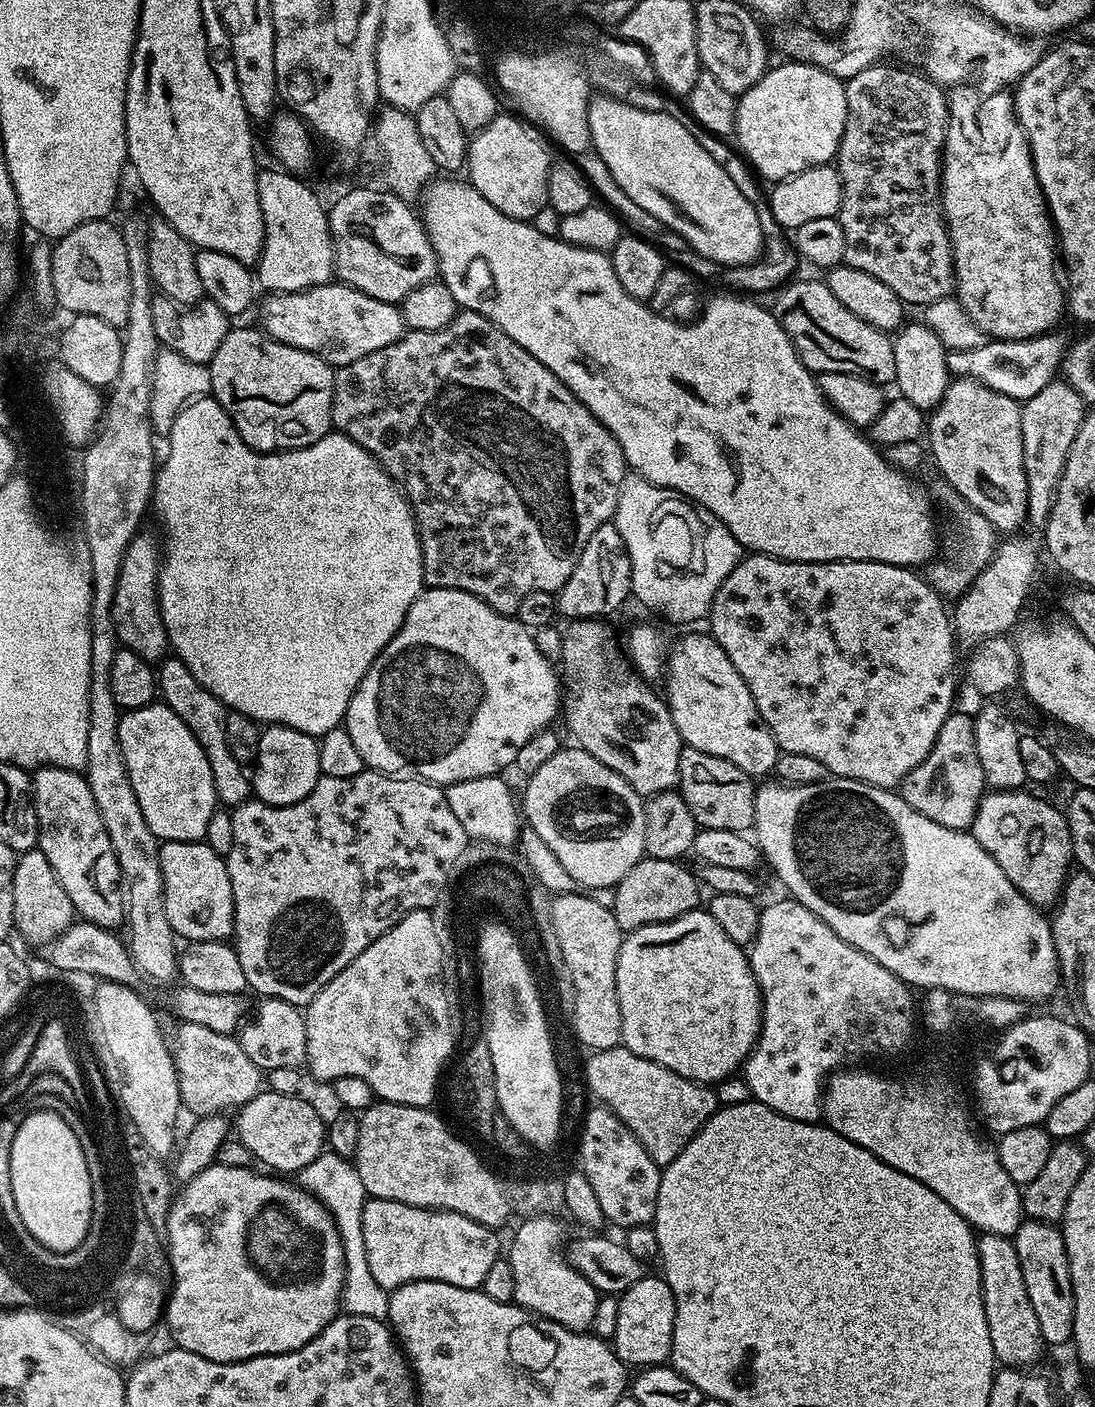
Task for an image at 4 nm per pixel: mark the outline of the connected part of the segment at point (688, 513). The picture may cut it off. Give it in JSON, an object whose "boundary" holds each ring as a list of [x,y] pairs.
{"boundary":[[[628,474],[624,481],[619,481],[618,491],[616,494],[616,514],[614,523],[618,534],[622,534],[622,542],[626,546],[626,554],[629,556],[630,566],[632,567],[632,586],[631,595],[640,599],[648,608],[653,608],[656,612],[661,612],[668,620],[673,620],[676,624],[688,624],[691,620],[700,620],[709,615],[712,611],[712,600],[716,597],[718,586],[722,586],[722,582],[726,582],[726,578],[730,574],[730,570],[734,570],[734,566],[738,566],[738,562],[742,559],[742,549],[739,542],[734,538],[734,534],[730,534],[730,530],[723,524],[718,517],[710,514],[706,509],[701,508],[692,503],[690,500],[683,498],[669,498],[670,493],[667,488],[655,488],[649,480],[643,480],[641,476]]]}

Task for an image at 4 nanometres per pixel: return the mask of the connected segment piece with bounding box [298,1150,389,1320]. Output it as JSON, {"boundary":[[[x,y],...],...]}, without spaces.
{"boundary":[[[331,1150],[320,1153],[320,1157],[310,1166],[298,1173],[299,1187],[311,1192],[316,1199],[323,1202],[332,1213],[336,1229],[340,1232],[340,1241],[344,1247],[344,1295],[342,1308],[349,1316],[365,1316],[375,1320],[384,1320],[388,1314],[389,1293],[370,1274],[370,1262],[366,1262],[366,1242],[362,1242],[362,1210],[364,1201],[369,1199],[368,1191],[358,1178],[358,1170],[352,1160],[335,1156]]]}

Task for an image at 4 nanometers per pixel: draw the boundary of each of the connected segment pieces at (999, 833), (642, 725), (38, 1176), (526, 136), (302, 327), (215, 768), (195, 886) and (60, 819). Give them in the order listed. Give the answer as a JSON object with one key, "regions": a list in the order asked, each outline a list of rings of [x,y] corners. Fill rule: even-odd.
{"regions":[[[[992,790],[982,799],[976,811],[976,817],[970,829],[972,837],[1002,866],[1002,874],[1014,882],[1014,886],[1026,897],[1031,904],[1037,906],[1055,905],[1064,890],[1064,883],[1068,881],[1070,869],[1074,864],[1072,855],[1072,839],[1068,829],[1068,818],[1052,804],[1031,796],[1028,790]]],[[[573,619],[568,624],[564,632],[564,645],[562,646],[562,654],[559,663],[564,664],[564,672],[562,668],[562,684],[566,689],[566,695],[562,700],[562,720],[568,723],[568,728],[572,731],[572,736],[579,747],[585,748],[594,758],[598,758],[598,762],[602,762],[602,766],[610,766],[610,770],[614,770],[614,774],[618,774],[624,779],[631,788],[640,796],[645,798],[649,796],[657,796],[659,792],[666,792],[677,787],[680,775],[678,774],[678,758],[682,741],[678,734],[678,726],[674,726],[674,718],[670,714],[667,703],[663,699],[660,700],[651,692],[649,685],[634,671],[627,655],[622,651],[622,644],[616,641],[616,632],[610,625],[606,624],[603,619]]],[[[45,1110],[29,1111],[28,1120],[20,1120],[16,1126],[14,1134],[14,1142],[10,1146],[10,1184],[12,1185],[12,1193],[14,1194],[14,1202],[12,1207],[16,1209],[22,1222],[25,1224],[26,1230],[30,1230],[30,1234],[34,1236],[41,1244],[48,1244],[50,1250],[66,1250],[72,1252],[86,1238],[88,1228],[91,1226],[92,1218],[92,1188],[90,1170],[87,1169],[87,1162],[90,1159],[81,1140],[75,1137],[75,1127],[61,1118],[59,1113]]],[[[498,114],[490,123],[468,142],[466,161],[467,179],[502,214],[515,220],[531,221],[548,203],[546,182],[553,157],[548,148],[539,140],[539,128],[525,122],[519,115]]],[[[329,282],[307,288],[305,292],[278,292],[267,299],[264,304],[263,331],[278,342],[320,356],[333,366],[358,362],[358,358],[366,358],[366,354],[374,354],[374,350],[382,350],[382,346],[398,342],[406,331],[403,311],[397,305],[370,298],[370,294],[362,294],[362,290],[343,282]]],[[[175,658],[165,659],[159,665],[158,692],[163,703],[167,704],[170,710],[174,710],[174,714],[178,714],[182,722],[186,722],[198,746],[202,746],[206,762],[210,762],[210,774],[214,774],[217,801],[224,806],[245,804],[253,795],[252,781],[245,765],[240,764],[234,754],[230,754],[230,746],[226,742],[226,718],[229,709],[225,708],[218,698],[214,698],[214,694],[210,694],[210,690],[206,690],[202,682],[198,682],[194,674],[190,674],[190,670],[182,661]]],[[[169,840],[160,844],[160,869],[166,918],[177,937],[188,942],[227,941],[234,926],[234,894],[225,857],[218,855],[206,842]]],[[[37,768],[31,777],[32,800],[40,827],[38,850],[46,854],[46,862],[54,866],[58,882],[62,882],[62,890],[70,894],[73,909],[79,915],[81,912],[87,923],[119,929],[119,924],[121,927],[125,923],[120,867],[87,779],[80,772],[65,768]]]]}

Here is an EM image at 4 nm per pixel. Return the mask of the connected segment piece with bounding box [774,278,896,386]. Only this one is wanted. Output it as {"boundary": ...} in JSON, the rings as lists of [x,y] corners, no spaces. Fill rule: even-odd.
{"boundary":[[[798,280],[784,284],[779,289],[776,300],[775,315],[778,317],[780,325],[786,330],[788,337],[792,339],[792,344],[796,352],[800,355],[800,361],[811,370],[813,374],[822,372],[841,372],[842,374],[854,374],[881,386],[888,386],[895,381],[896,371],[894,370],[894,350],[892,349],[893,337],[886,332],[879,332],[874,326],[862,322],[834,294],[830,294],[827,283],[820,280]]]}

